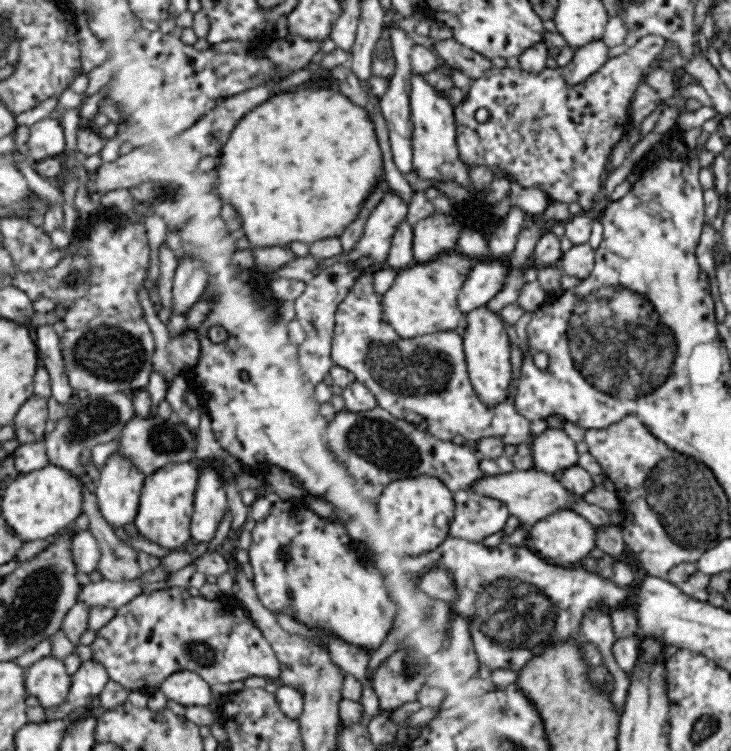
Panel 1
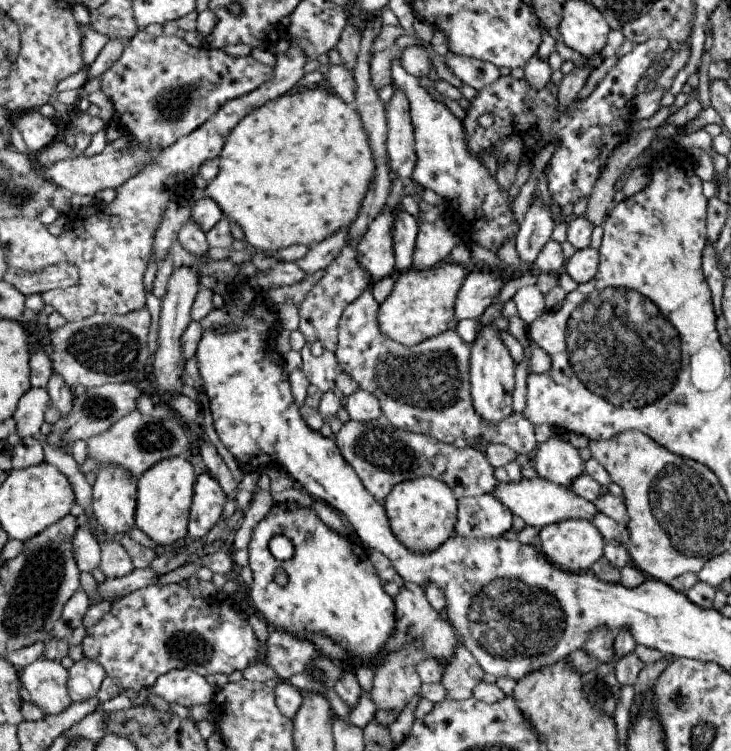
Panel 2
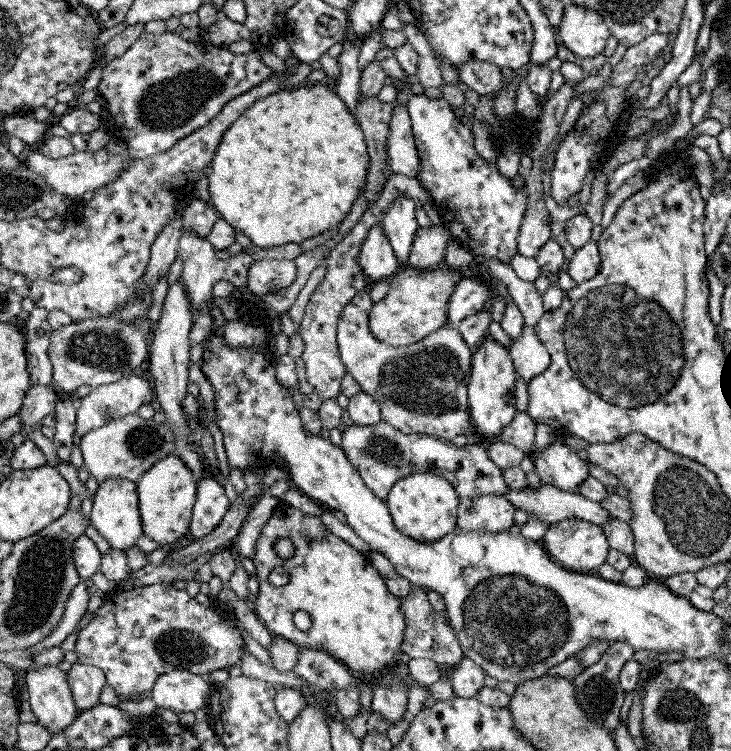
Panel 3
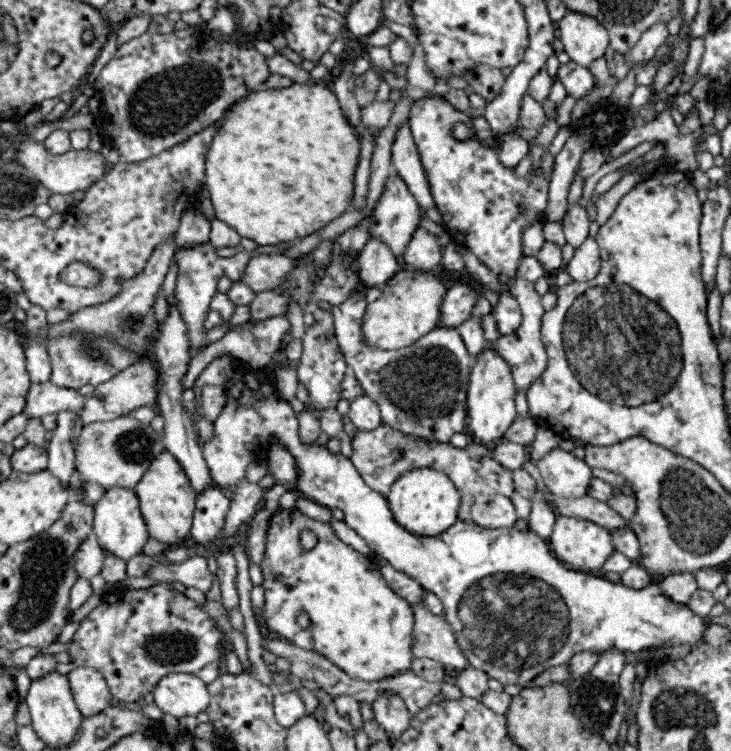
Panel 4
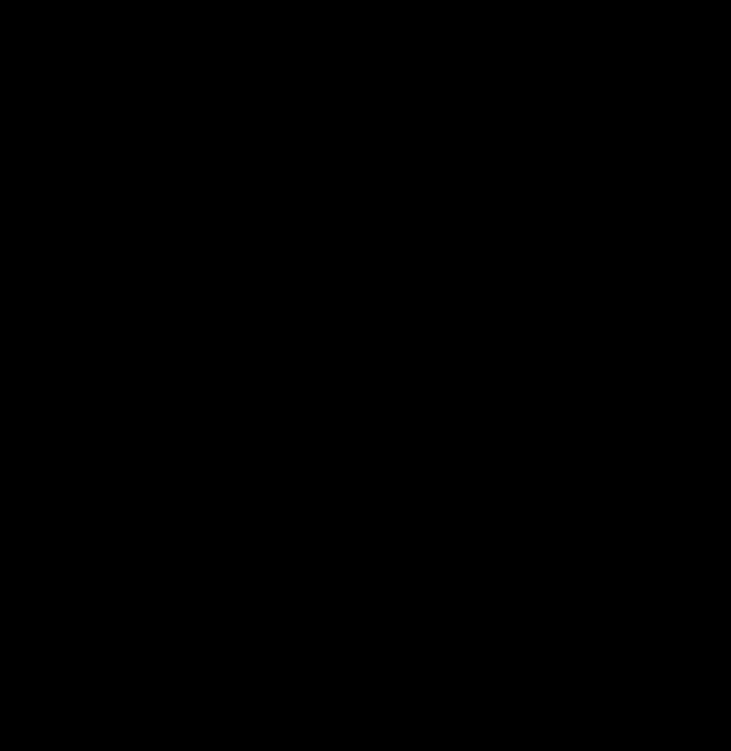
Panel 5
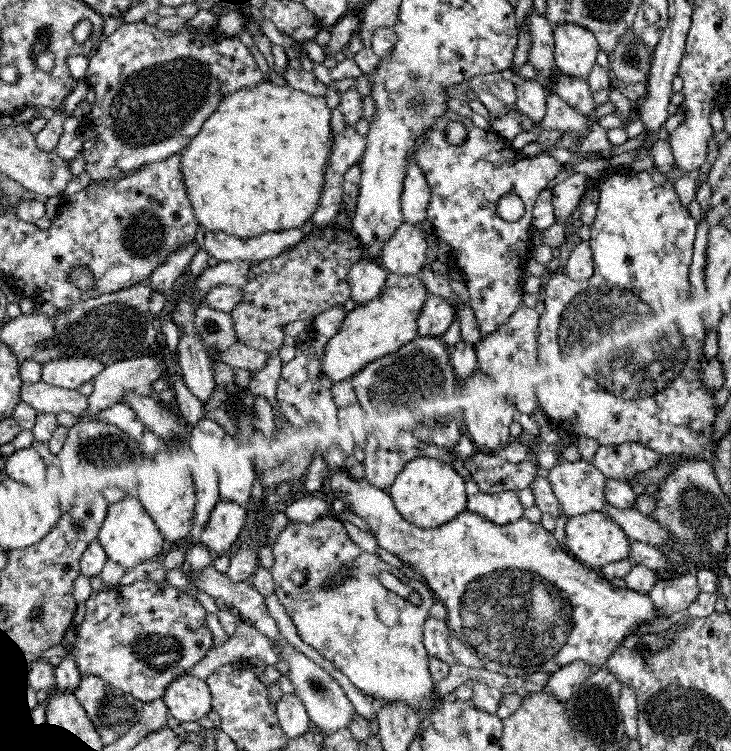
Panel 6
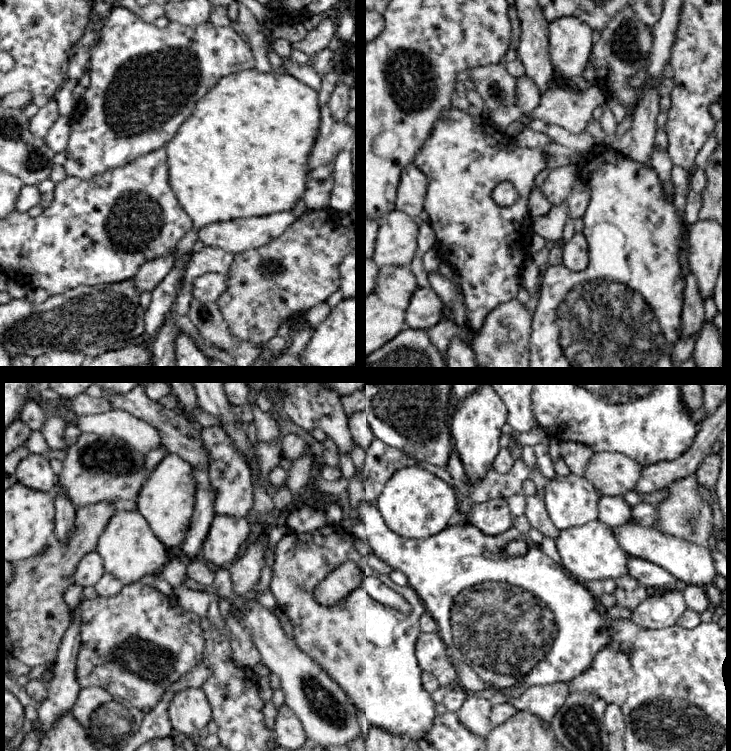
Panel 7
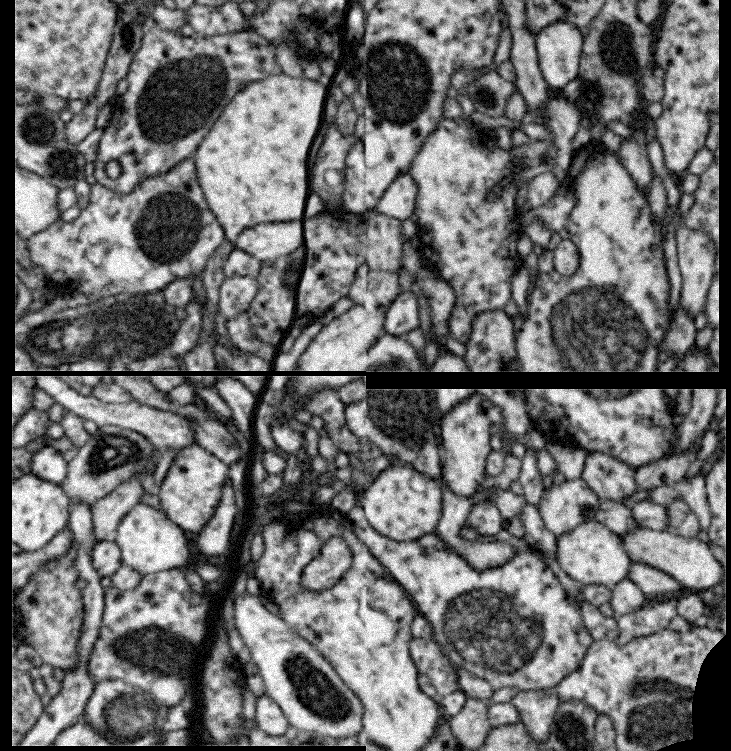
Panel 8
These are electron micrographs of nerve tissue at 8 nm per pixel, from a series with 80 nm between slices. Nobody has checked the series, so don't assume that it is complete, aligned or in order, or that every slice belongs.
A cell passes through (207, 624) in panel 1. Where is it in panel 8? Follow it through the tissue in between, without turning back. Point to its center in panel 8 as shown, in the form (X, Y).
(161, 638)

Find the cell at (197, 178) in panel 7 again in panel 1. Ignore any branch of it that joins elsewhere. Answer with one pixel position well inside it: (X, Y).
(299, 168)

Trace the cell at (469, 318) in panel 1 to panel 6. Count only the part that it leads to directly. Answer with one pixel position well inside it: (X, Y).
(487, 411)

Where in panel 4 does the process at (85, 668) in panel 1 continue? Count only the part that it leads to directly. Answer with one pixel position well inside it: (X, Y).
(91, 691)

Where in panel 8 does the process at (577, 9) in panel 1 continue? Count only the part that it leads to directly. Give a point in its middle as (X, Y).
(558, 46)

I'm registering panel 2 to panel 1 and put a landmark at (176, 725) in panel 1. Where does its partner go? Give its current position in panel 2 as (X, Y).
(173, 720)

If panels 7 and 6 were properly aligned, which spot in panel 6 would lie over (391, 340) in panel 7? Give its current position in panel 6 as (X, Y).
(395, 351)

